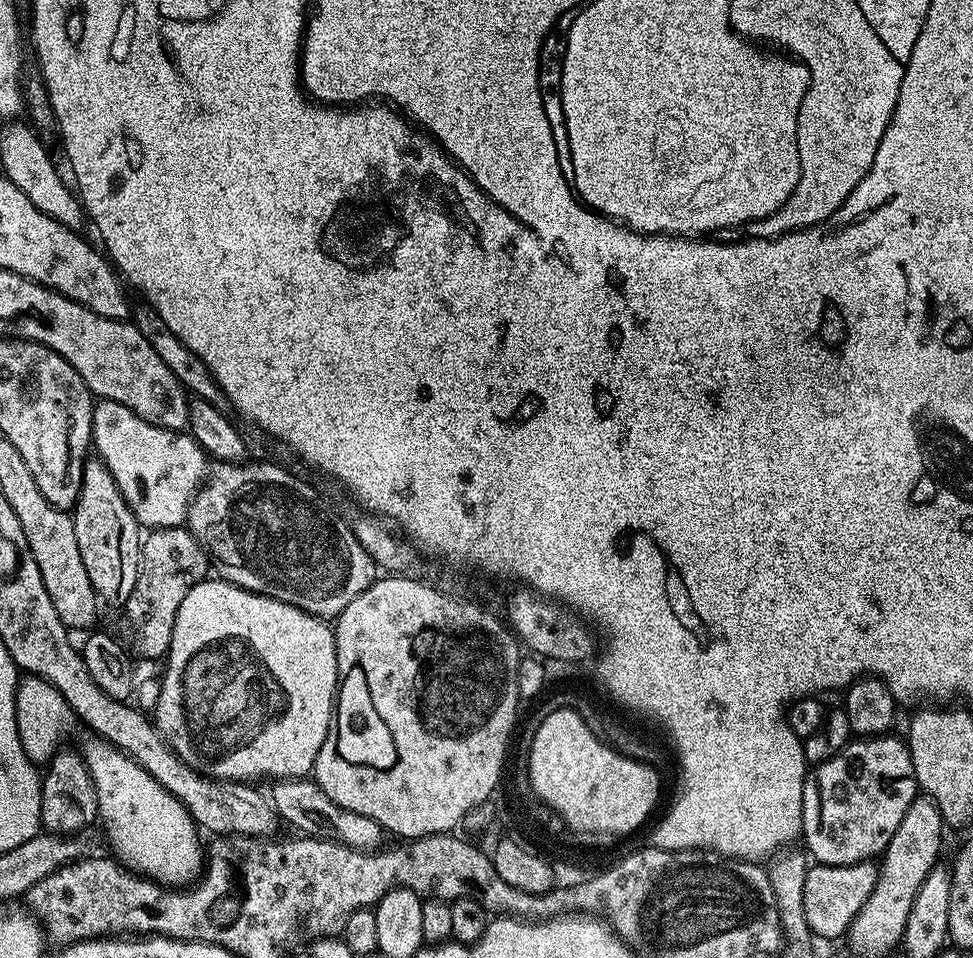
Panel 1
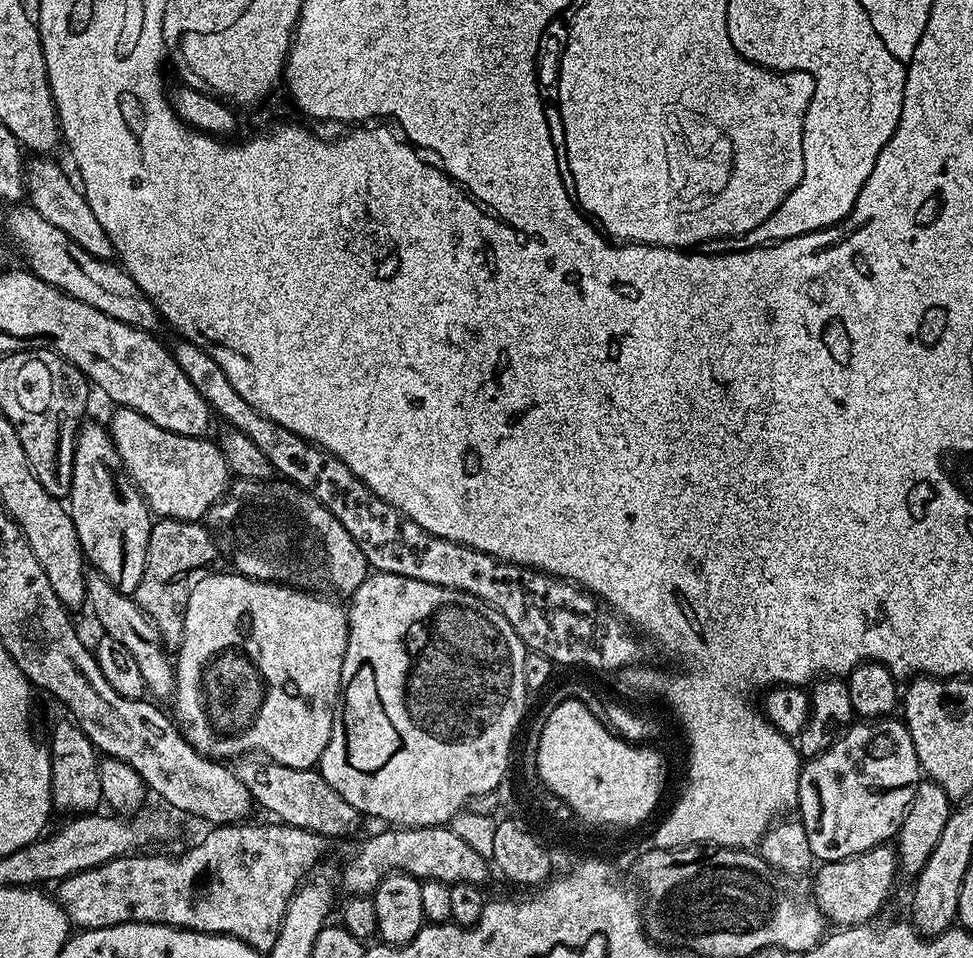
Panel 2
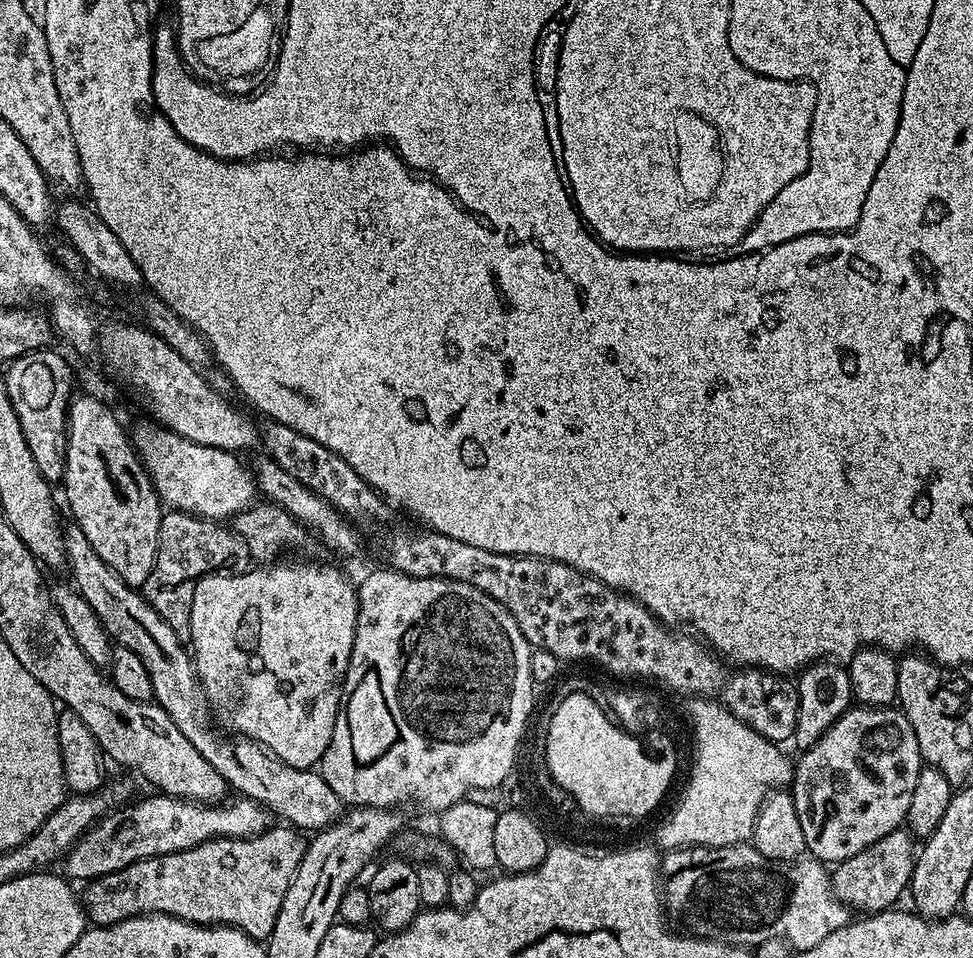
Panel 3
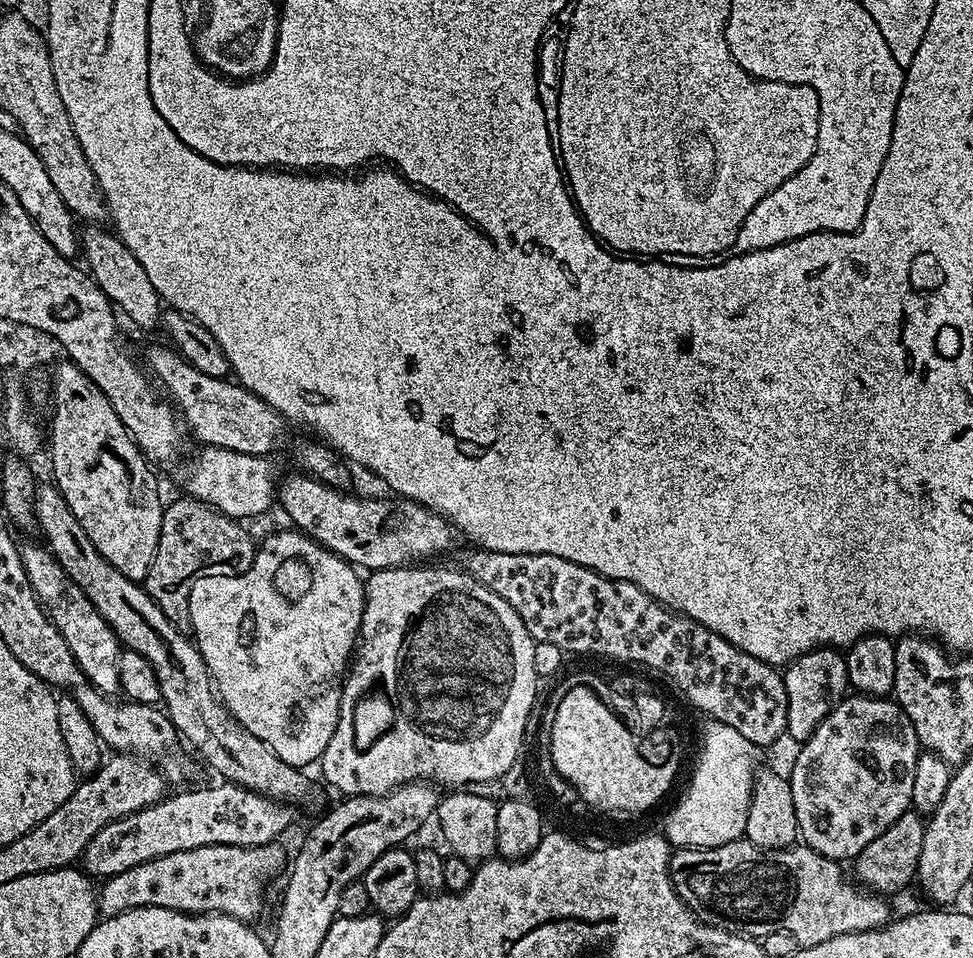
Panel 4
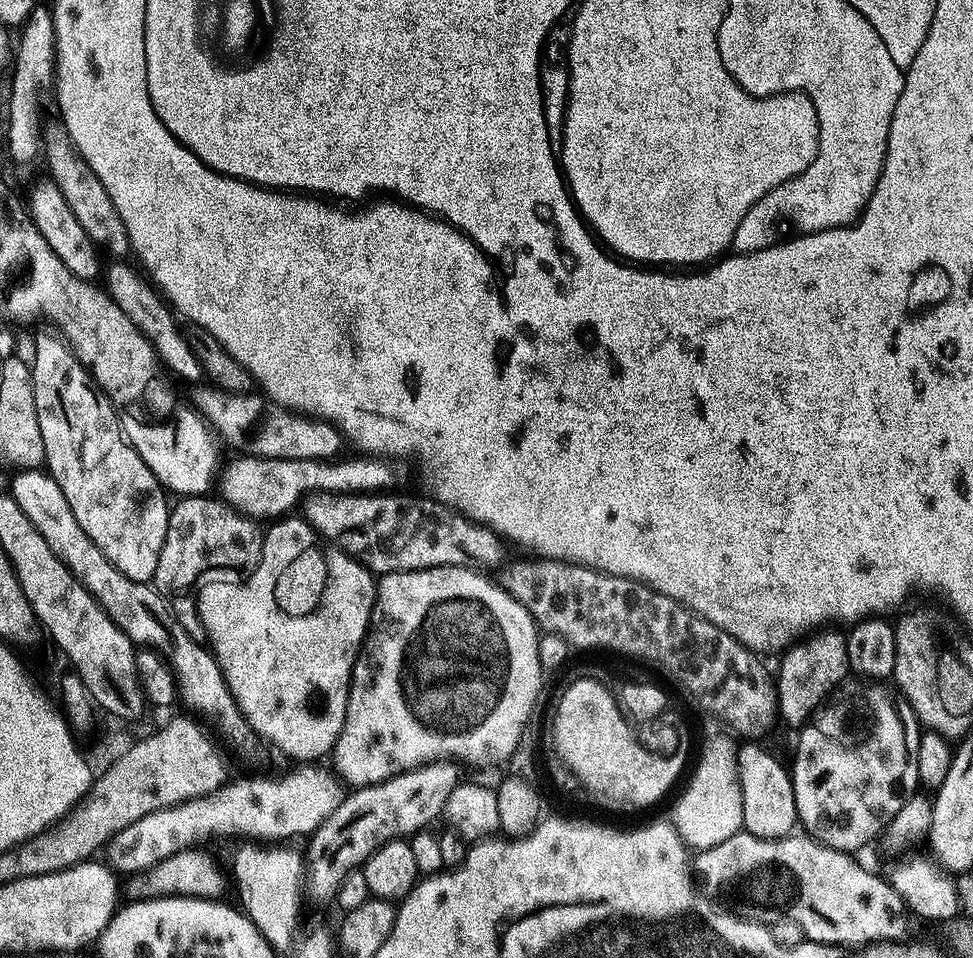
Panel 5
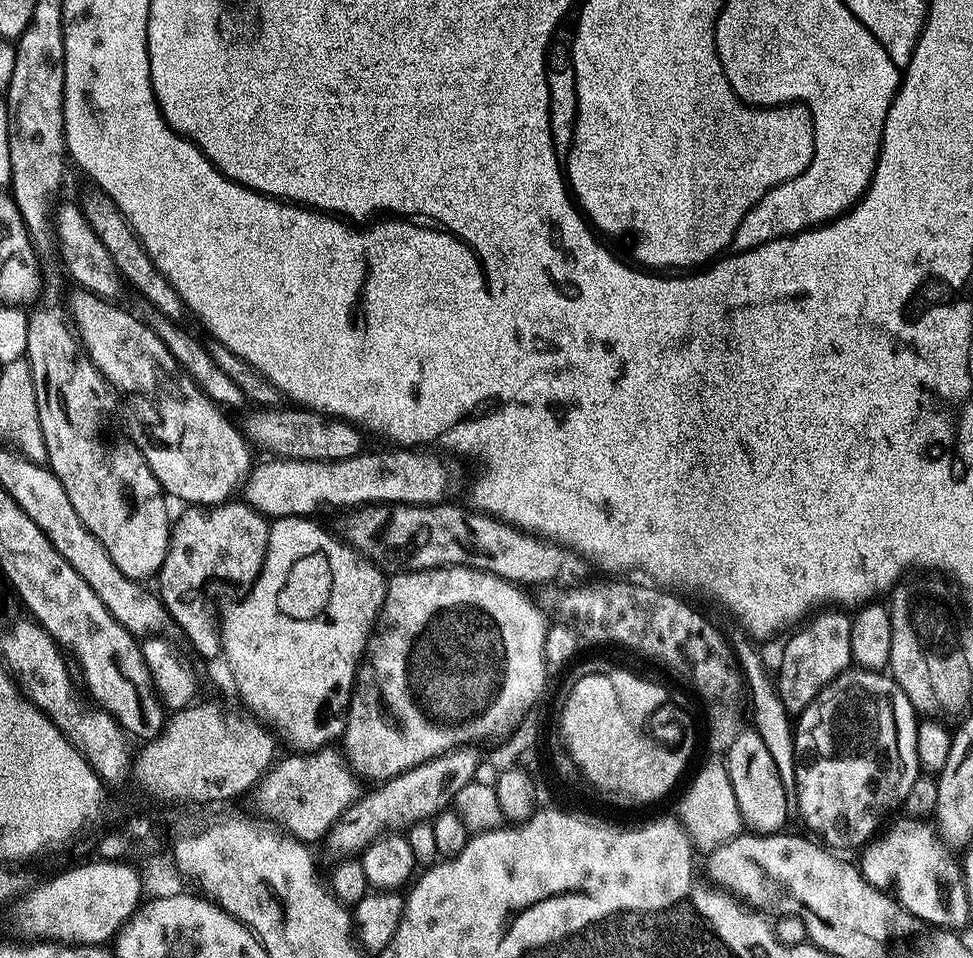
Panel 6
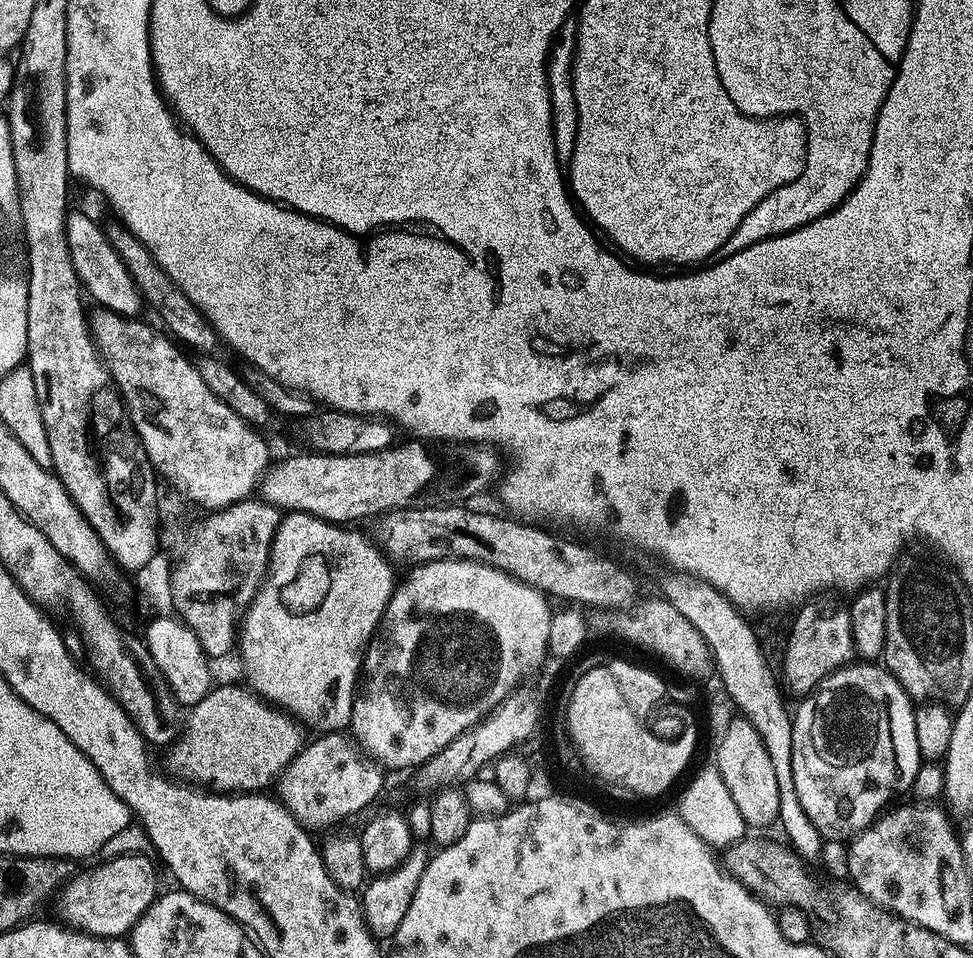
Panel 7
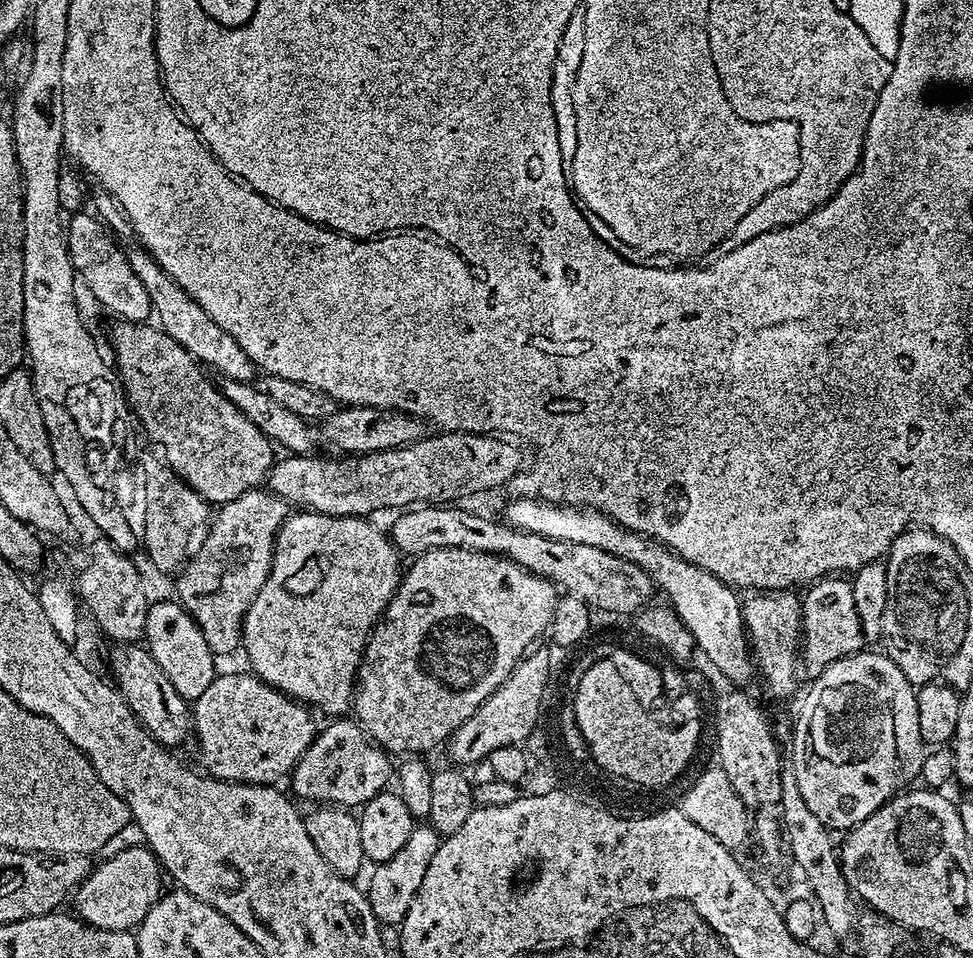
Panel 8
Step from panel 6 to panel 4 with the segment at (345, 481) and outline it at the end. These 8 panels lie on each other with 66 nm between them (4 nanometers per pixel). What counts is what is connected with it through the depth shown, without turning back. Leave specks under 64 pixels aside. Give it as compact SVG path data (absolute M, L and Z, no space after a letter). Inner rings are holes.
M225 448L199 449L201 452L192 460L188 473L184 476L184 488L189 497L201 500L211 508L231 516L234 520L248 522L251 516L260 516L271 504L278 492L277 477L272 477L272 468L263 456L242 454L238 450Z

